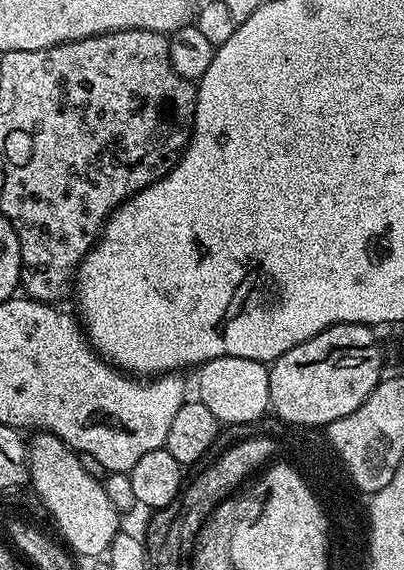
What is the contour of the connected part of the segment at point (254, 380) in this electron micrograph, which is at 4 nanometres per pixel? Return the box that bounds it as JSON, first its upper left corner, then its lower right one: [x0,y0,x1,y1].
[196,356,269,426]

